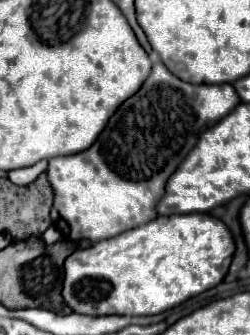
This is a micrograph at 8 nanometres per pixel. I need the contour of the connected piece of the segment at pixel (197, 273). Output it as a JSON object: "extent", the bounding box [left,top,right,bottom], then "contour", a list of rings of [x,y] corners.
{"extent":[63,213,233,315],"contour":[[[209,213],[157,217],[67,257],[63,299],[83,315],[157,315],[221,283],[233,253],[229,227]]]}

